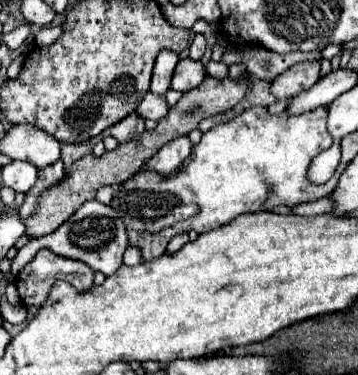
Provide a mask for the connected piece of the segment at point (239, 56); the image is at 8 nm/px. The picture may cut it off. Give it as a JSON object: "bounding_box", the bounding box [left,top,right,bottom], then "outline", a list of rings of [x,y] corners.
{"bounding_box":[222,46,322,80],"outline":[[[248,46],[248,48],[244,48],[244,50],[236,50],[236,48],[226,50],[226,54],[222,56],[222,62],[224,62],[226,66],[244,62],[244,64],[246,64],[246,70],[248,70],[252,76],[264,78],[264,80],[272,80],[272,78],[276,78],[278,74],[282,74],[284,70],[288,70],[292,64],[302,62],[302,60],[314,60],[314,58],[318,58],[318,60],[322,58],[320,50],[314,50],[314,52],[274,54],[274,52],[268,52],[268,50],[258,48],[258,46]]]}

